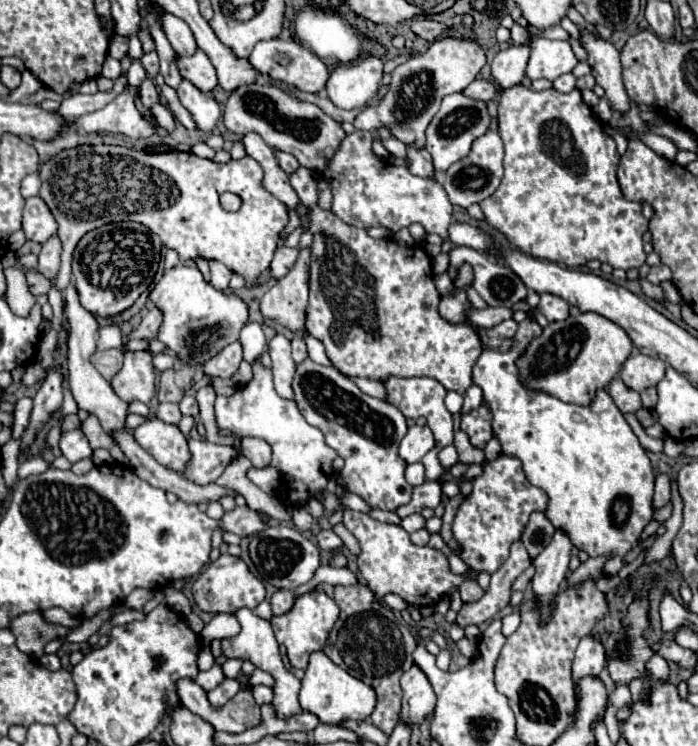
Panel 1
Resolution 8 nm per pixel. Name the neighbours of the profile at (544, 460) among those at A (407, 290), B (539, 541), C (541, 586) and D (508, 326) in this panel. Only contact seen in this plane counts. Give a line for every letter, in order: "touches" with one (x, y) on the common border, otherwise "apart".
A: touches (473, 366)
B: touches (549, 521)
C: touches (567, 534)
D: touches (506, 350)

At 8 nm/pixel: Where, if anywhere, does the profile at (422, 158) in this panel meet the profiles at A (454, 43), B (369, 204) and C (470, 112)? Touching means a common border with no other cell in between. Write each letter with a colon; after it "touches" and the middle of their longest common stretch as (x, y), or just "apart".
A: touches (415, 147)
B: touches (420, 176)
C: touches (432, 160)

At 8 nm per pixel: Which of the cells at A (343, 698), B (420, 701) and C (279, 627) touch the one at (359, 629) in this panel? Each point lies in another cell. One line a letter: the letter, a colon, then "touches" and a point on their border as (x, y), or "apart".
A: touches (356, 677)
B: touches (402, 691)
C: touches (335, 621)

